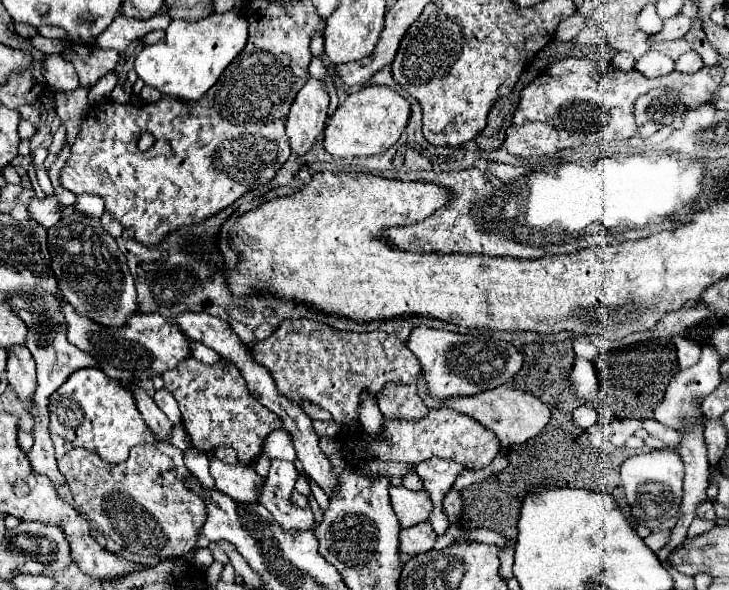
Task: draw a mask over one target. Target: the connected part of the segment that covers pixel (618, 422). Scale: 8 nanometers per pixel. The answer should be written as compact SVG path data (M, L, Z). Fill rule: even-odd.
M615 419L611 424L613 428L611 442L619 447L642 428L642 423L641 419Z

